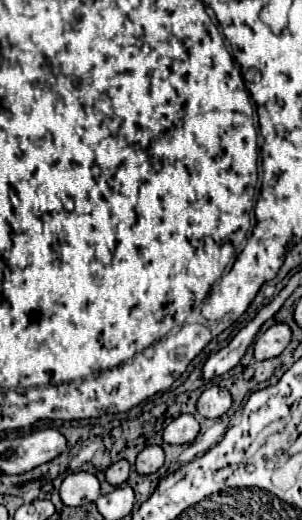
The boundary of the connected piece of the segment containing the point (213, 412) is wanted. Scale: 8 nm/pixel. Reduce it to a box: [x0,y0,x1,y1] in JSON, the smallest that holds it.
[197,386,231,418]

